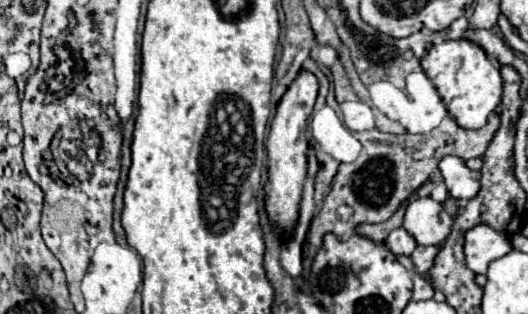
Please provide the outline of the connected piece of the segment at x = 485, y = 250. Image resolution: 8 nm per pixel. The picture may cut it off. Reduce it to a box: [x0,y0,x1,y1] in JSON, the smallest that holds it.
[464,226,510,274]

